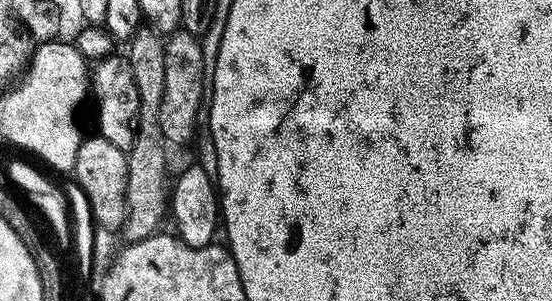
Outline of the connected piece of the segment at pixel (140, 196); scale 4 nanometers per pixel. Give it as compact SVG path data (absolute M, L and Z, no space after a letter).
M148 28L138 30L134 38L127 43L127 57L131 64L131 72L135 75L135 88L139 92L139 108L135 123L135 133L133 136L133 146L127 151L127 176L125 177L125 220L121 223L119 231L120 237L125 237L126 243L138 242L144 238L149 238L152 234L158 233L161 221L167 218L167 203L171 198L171 190L165 186L165 149L167 143L161 136L161 125L157 122L157 117L161 111L161 105L165 99L165 81L167 75L163 72L165 63L166 39L157 31Z

